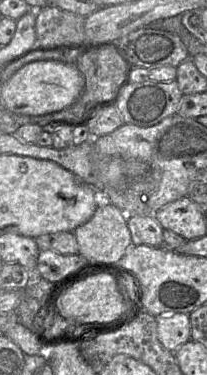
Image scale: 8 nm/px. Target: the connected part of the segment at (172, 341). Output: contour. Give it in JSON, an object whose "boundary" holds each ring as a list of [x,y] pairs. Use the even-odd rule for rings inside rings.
{"boundary":[[[175,313],[157,316],[156,319],[158,339],[167,350],[175,352],[191,339],[189,314]]]}

